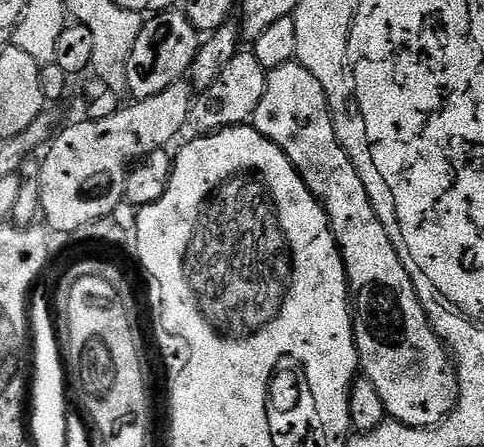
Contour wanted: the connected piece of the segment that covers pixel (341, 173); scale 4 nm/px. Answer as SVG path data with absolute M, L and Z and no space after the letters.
M298 62L270 69L265 95L261 98L261 106L257 106L255 111L253 126L262 136L269 138L269 142L276 144L285 158L289 158L329 218L347 271L347 290L351 302L351 321L355 327L355 345L359 351L359 366L366 380L373 382L373 390L377 390L381 402L385 402L388 417L410 428L432 428L440 424L459 405L457 365L449 355L443 339L433 330L419 301L415 281L400 262L393 242L389 242L389 234L385 234L385 226L381 226L381 218L377 218L373 210L373 202L369 202L369 194L365 194L365 182L361 182L361 174L357 174L349 154L345 154L337 138L321 82L317 82L317 78L313 78L313 74L309 74L309 70L305 70L305 66Z

